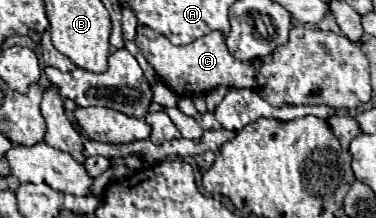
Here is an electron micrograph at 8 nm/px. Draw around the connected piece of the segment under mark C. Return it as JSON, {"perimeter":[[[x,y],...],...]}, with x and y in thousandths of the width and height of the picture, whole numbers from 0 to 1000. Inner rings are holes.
{"perimeter":[[[386,115],[364,124],[359,197],[375,225],[391,289],[412,317],[418,353],[476,445],[524,445],[551,436],[572,399],[609,399],[609,408],[673,408],[678,399],[678,307],[668,280],[636,280],[625,252],[609,243],[598,206],[598,161],[582,142],[561,142],[503,206],[465,216],[444,170],[391,133]]]}

